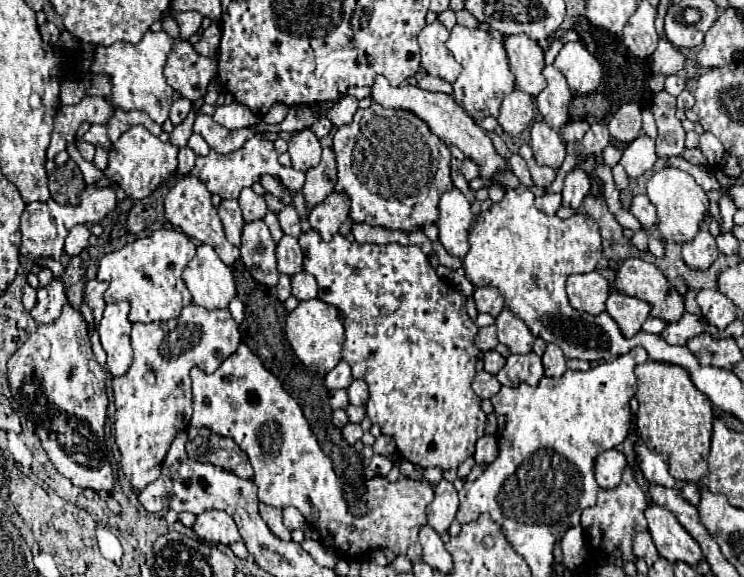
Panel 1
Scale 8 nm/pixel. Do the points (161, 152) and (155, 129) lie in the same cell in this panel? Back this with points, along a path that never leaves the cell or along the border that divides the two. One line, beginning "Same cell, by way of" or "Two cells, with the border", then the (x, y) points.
Two cells, with the border (112, 142), (116, 142), (122, 133), (125, 133), (134, 125), (143, 125), (152, 135), (159, 137)

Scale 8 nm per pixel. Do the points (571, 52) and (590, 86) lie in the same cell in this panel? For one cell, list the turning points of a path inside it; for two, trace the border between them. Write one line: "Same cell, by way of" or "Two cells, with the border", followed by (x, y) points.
Same cell, by way of (581, 69)

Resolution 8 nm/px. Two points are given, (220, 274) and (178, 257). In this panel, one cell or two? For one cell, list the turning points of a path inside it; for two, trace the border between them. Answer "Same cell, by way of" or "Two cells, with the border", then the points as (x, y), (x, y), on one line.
Two cells, with the border (192, 302), (192, 296), (182, 279), (182, 273), (186, 265), (194, 258), (197, 247)

